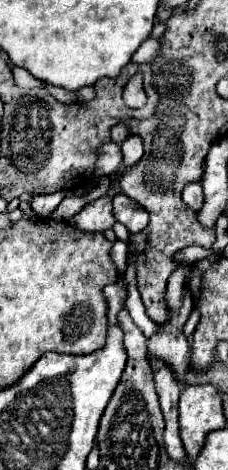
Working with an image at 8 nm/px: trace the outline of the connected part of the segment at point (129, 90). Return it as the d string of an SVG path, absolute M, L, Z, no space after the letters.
M137 73L127 82L124 87L122 97L124 103L130 108L141 108L147 101L142 80L142 74Z

